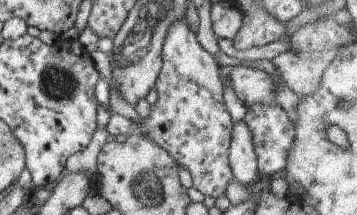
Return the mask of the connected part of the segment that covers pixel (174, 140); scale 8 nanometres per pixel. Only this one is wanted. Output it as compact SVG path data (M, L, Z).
M177 18L167 28L161 47L161 62L153 86L157 100L150 105L149 114L140 118L137 124L131 124L121 115L110 113L104 128L113 136L138 131L189 172L195 190L204 197L219 198L225 194L226 185L234 180L228 163L232 124L222 98L219 66L213 56L201 48L185 18Z

